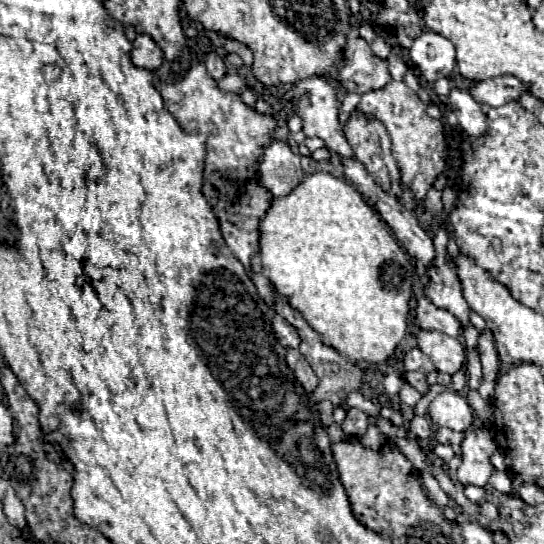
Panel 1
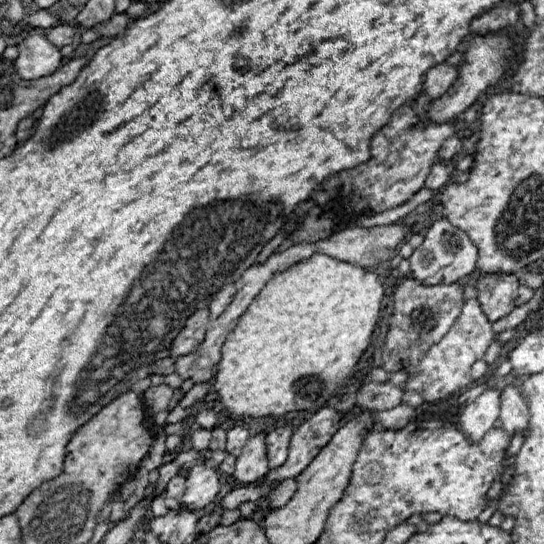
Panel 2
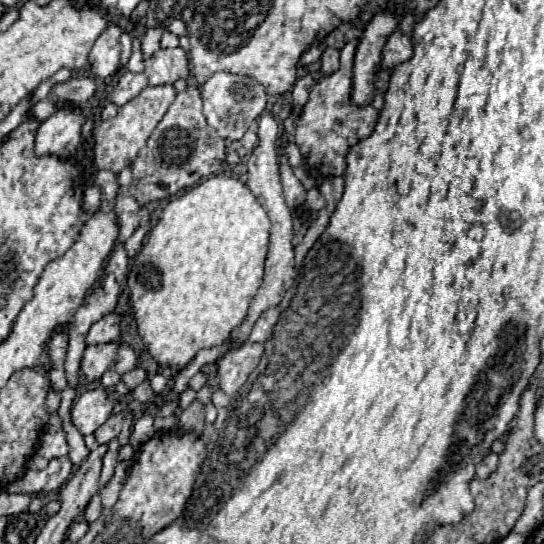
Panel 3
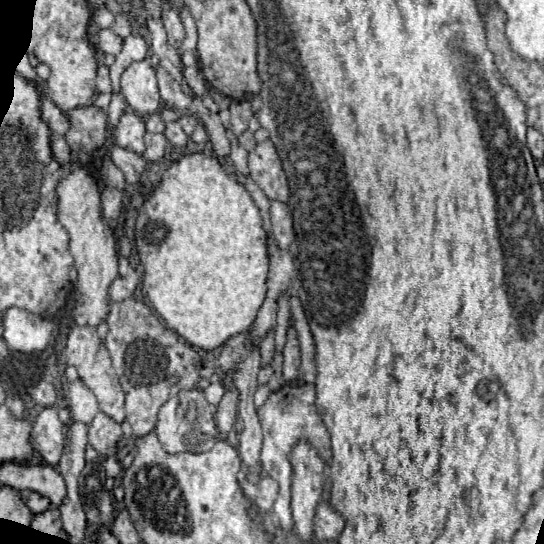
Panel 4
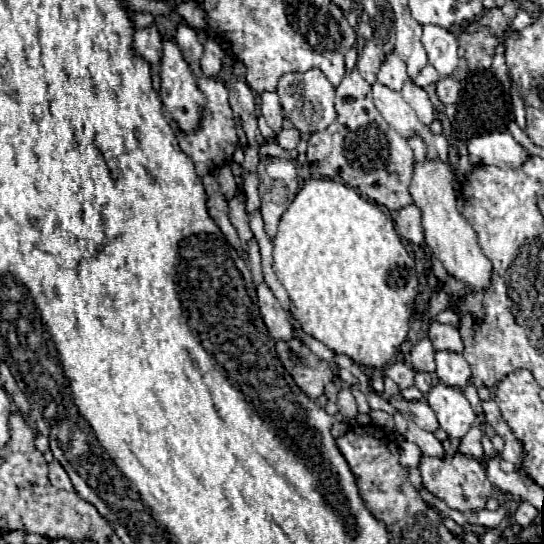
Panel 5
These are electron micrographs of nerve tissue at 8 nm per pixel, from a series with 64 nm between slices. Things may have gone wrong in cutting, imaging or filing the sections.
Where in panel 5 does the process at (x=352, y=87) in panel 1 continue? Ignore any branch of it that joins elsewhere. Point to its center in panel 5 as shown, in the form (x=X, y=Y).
(x=393, y=74)

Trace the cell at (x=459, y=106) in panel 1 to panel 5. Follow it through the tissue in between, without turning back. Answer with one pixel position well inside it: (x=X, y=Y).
(x=497, y=148)

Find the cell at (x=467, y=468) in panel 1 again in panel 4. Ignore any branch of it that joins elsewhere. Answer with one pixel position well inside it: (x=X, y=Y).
(x=109, y=42)

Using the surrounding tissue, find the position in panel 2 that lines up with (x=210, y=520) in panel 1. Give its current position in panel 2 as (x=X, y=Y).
(x=18, y=296)

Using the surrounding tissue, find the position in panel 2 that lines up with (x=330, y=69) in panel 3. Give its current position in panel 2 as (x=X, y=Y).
(x=444, y=149)

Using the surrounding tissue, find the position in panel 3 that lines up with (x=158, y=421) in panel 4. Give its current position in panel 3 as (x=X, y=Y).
(x=205, y=96)

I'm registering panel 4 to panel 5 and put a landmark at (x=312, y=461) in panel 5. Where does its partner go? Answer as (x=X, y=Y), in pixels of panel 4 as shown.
(x=289, y=79)

